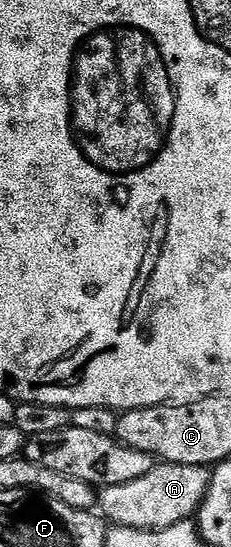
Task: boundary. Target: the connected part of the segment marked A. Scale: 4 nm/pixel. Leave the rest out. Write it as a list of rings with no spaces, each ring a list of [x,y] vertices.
[[[158,462],[141,477],[135,477],[133,481],[115,483],[110,487],[101,487],[99,491],[99,511],[110,524],[119,527],[131,527],[144,531],[158,531],[164,527],[170,527],[176,523],[184,523],[192,520],[201,508],[201,502],[209,488],[209,467],[200,467],[198,463],[166,463]]]

